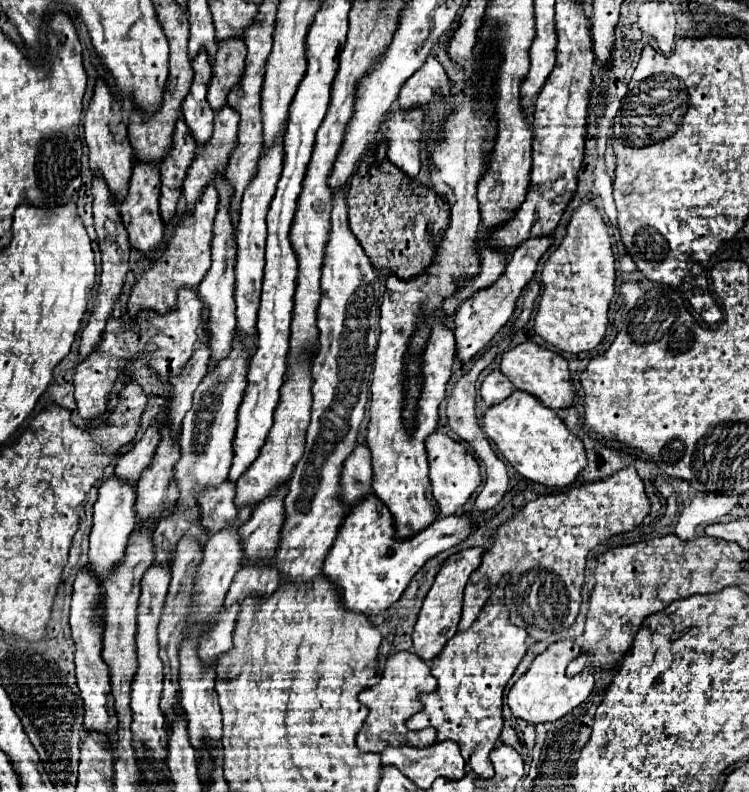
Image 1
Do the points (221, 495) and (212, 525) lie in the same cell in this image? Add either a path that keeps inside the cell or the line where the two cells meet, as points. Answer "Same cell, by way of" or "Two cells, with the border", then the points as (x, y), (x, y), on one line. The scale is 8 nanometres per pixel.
Same cell, by way of (207, 508)

